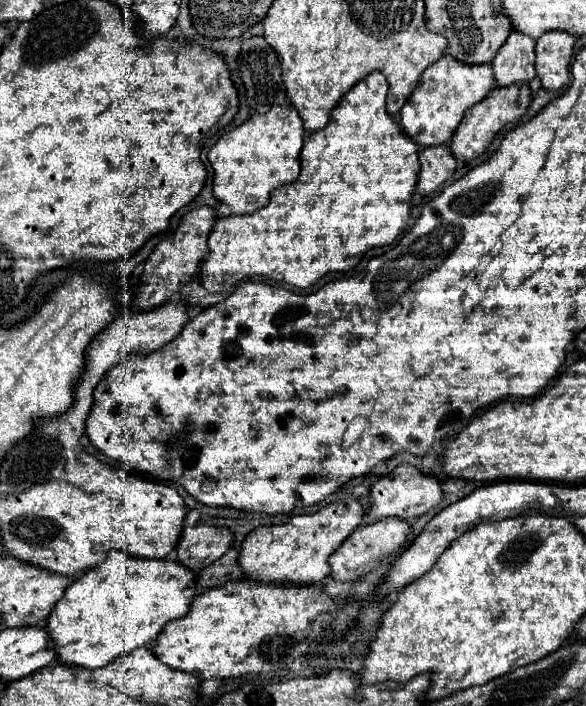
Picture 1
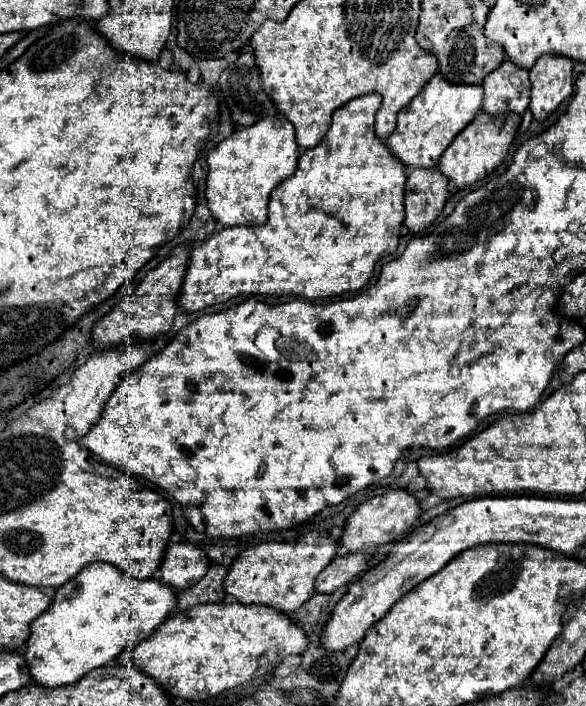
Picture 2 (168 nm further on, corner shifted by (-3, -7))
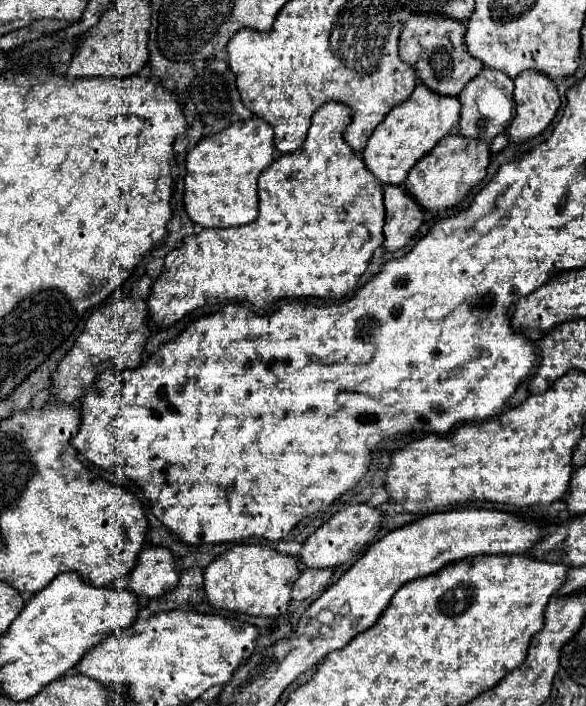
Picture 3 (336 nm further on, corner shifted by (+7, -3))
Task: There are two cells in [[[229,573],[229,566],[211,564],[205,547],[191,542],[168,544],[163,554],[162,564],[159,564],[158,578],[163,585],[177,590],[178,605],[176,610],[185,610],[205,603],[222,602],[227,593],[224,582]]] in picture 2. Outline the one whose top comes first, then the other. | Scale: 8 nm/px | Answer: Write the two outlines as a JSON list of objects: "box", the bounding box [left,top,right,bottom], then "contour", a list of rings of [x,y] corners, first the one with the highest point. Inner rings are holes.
[{"box":[159,541,211,590],"contour":[[[187,541],[171,543],[163,554],[162,564],[159,564],[159,582],[173,590],[186,590],[198,583],[210,567],[211,559],[205,547]]]},{"box":[176,564,229,610],"contour":[[[211,564],[202,579],[193,587],[177,591],[178,605],[176,610],[185,610],[205,603],[222,602],[227,593],[224,582],[229,573],[229,566]]]}]

